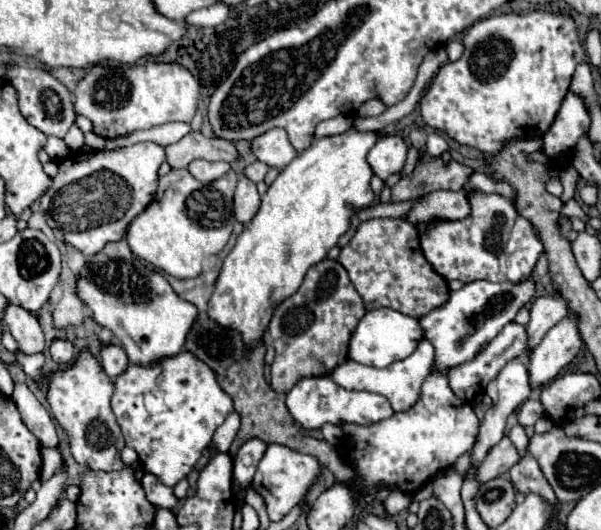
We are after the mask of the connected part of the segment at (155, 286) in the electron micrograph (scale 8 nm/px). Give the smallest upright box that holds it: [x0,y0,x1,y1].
[78,239,196,367]

